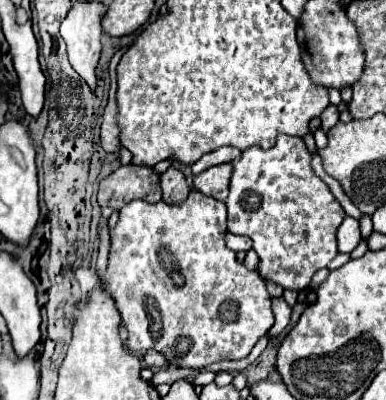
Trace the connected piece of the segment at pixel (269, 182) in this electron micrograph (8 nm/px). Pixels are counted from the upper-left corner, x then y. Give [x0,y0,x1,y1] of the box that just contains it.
[227,135,345,291]

